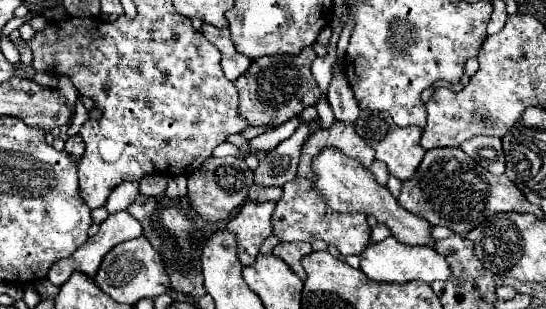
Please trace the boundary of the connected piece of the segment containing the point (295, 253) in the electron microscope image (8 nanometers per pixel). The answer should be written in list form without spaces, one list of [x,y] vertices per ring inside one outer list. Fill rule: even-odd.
[[[279,242],[273,248],[273,254],[279,256],[281,260],[285,260],[289,264],[289,268],[305,280],[305,270],[301,266],[301,258],[307,256],[311,252],[311,244],[309,242]]]

